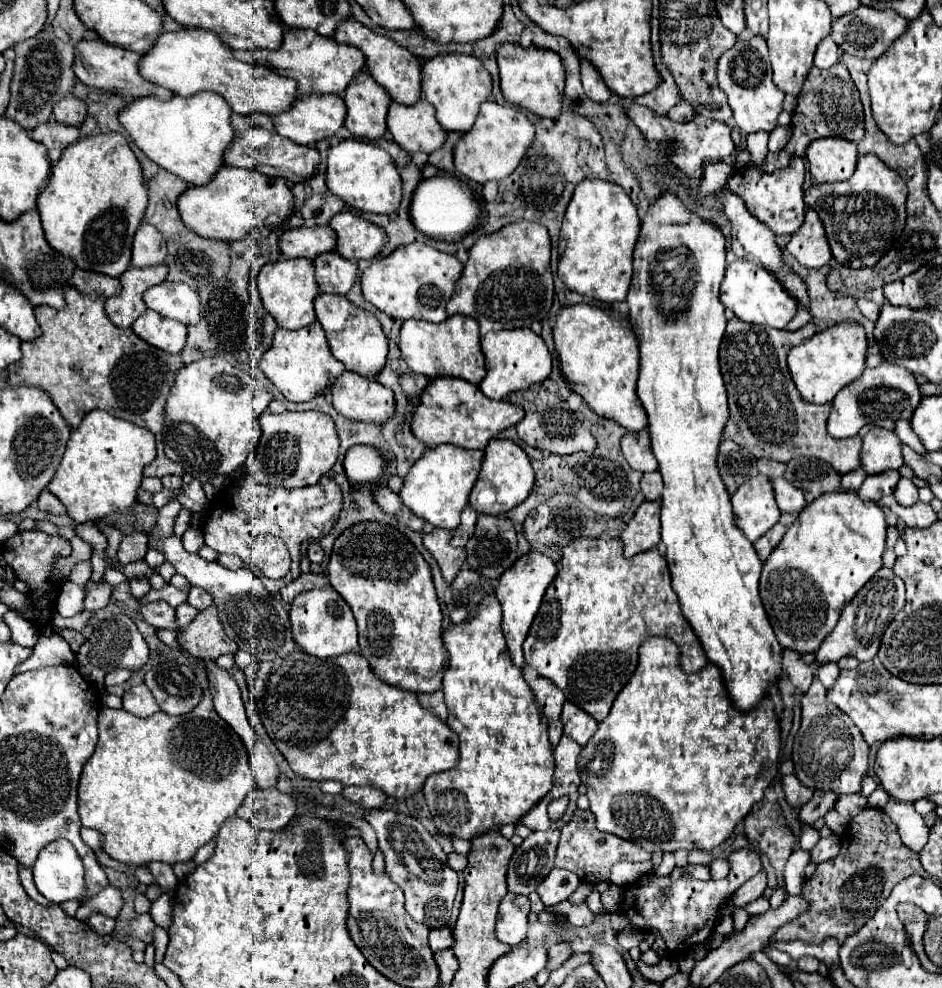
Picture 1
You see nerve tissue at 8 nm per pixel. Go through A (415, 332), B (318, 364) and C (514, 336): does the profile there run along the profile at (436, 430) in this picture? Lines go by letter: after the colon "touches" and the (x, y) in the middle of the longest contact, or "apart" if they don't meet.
A: touches (457, 377)
B: apart
C: touches (488, 396)

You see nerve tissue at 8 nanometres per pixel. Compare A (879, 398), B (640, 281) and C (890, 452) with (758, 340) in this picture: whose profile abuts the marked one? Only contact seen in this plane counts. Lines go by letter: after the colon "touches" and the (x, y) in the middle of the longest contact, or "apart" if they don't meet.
A: touches (828, 430)
B: touches (723, 380)
C: touches (860, 452)

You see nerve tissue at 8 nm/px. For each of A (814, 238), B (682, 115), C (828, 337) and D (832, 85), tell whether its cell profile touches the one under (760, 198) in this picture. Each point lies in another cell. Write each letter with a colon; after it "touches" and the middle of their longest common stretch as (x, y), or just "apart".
A: touches (802, 221)
B: apart
C: apart
D: touches (789, 160)

